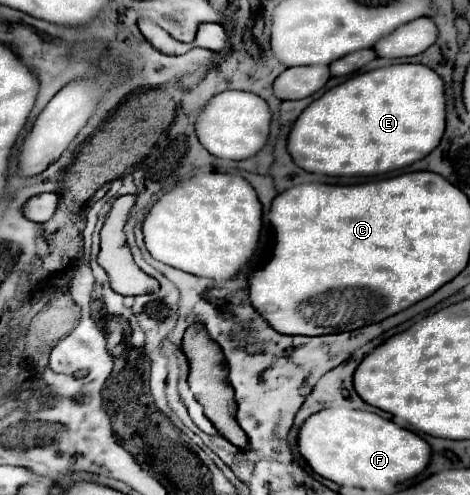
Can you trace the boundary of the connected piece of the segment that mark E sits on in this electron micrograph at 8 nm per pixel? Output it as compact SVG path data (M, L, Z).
M387 65L357 73L307 105L289 131L287 151L293 163L309 173L331 177L375 177L409 167L411 163L429 155L439 145L443 131L445 93L441 77L425 65Z

